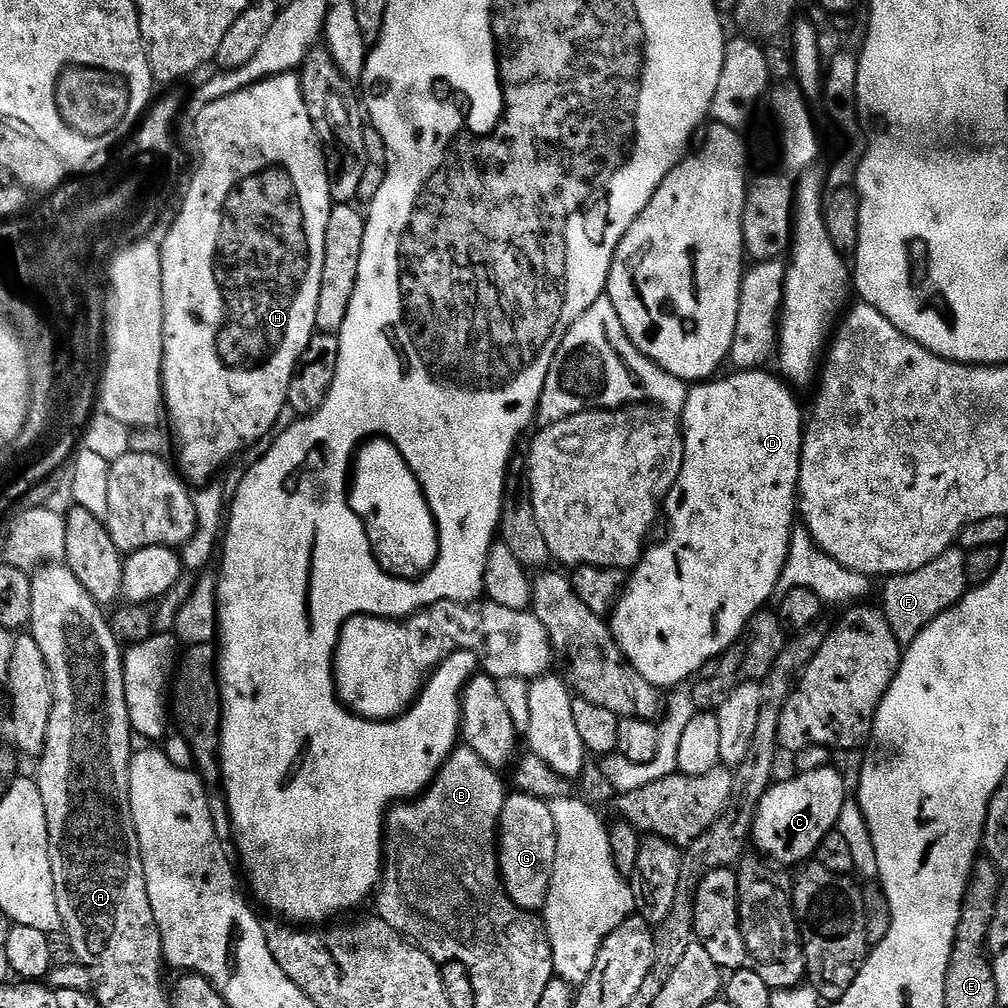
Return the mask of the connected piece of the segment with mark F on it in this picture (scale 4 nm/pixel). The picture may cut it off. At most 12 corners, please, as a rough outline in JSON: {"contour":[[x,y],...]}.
{"contour":[[966,552],[885,579],[882,611],[901,645],[953,608],[970,581]]}

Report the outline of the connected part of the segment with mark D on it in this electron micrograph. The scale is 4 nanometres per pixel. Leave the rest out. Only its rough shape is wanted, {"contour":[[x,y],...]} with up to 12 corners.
{"contour":[[768,370],[688,389],[668,540],[610,613],[657,690],[777,591],[806,427]]}

